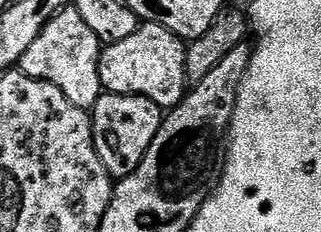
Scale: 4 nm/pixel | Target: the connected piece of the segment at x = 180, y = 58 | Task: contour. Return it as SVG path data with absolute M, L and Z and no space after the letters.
M141 23L140 28L123 42L107 45L100 53L100 87L104 92L113 92L123 96L145 96L150 98L161 110L177 108L189 91L186 74L186 44L161 24Z

